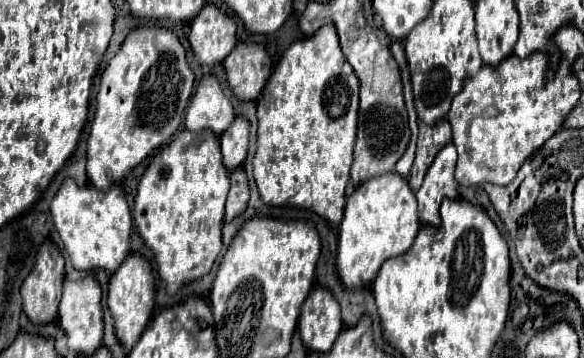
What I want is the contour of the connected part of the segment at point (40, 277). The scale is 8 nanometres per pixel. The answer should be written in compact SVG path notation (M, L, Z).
M47 240L39 246L35 266L21 284L23 310L31 322L47 324L57 318L63 278L63 256L55 244Z

